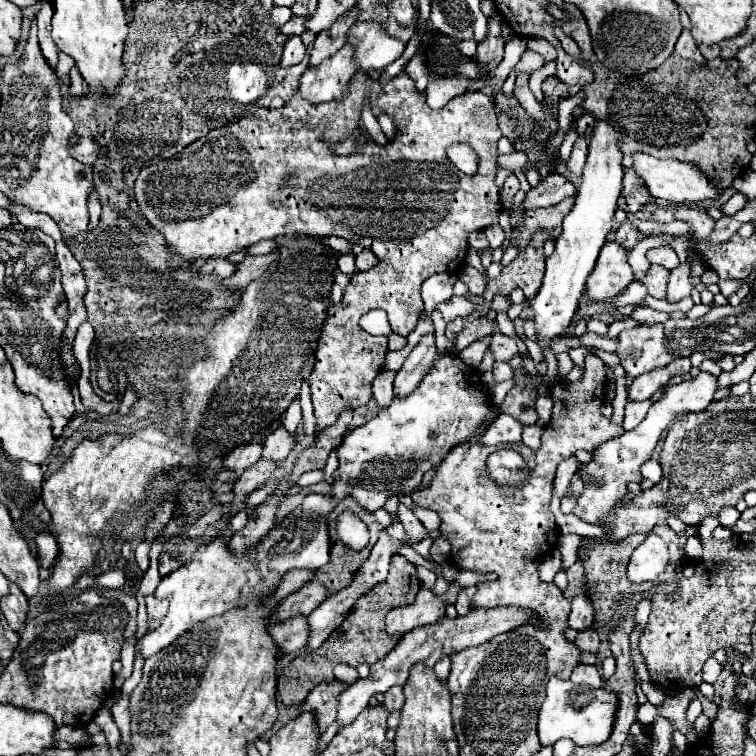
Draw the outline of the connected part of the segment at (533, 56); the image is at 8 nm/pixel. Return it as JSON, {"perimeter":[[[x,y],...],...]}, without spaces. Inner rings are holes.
{"perimeter":[[[526,49],[526,51],[524,51],[524,55],[522,55],[522,59],[520,59],[520,61],[518,61],[518,65],[516,65],[516,73],[520,73],[520,71],[528,71],[528,73],[532,73],[532,71],[540,69],[540,67],[542,67],[542,63],[544,63],[542,55],[538,55],[538,53],[534,53],[534,51]]]}

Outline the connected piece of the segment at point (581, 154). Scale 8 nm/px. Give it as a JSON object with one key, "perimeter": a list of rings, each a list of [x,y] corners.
{"perimeter":[[[578,137],[576,143],[574,143],[574,149],[572,149],[572,155],[566,163],[568,171],[576,177],[582,177],[582,167],[586,163],[586,157],[588,157],[588,139],[584,137]]]}

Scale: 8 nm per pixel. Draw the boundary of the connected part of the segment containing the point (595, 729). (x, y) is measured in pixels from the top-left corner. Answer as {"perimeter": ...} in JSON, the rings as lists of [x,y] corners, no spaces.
{"perimeter":[[[550,677],[546,697],[538,713],[538,737],[540,745],[554,745],[558,739],[572,739],[576,745],[598,745],[604,743],[614,725],[616,695],[600,689],[590,689],[584,685],[574,685],[572,681],[562,681]]]}

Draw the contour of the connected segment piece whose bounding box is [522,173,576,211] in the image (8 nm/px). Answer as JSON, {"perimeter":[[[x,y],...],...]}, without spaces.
{"perimeter":[[[550,175],[544,179],[544,183],[540,183],[536,189],[530,189],[526,193],[526,199],[522,201],[522,207],[528,209],[536,209],[536,207],[548,207],[548,205],[556,205],[562,199],[574,195],[576,189],[574,185],[562,177],[562,175]]]}

